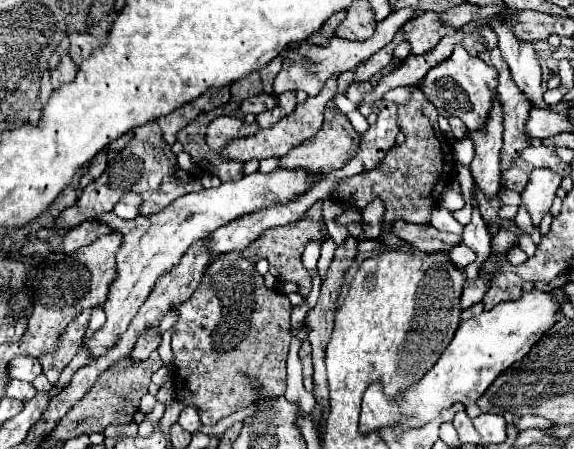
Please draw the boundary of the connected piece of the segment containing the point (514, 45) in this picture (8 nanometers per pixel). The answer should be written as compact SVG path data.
M499 20L499 24L495 24L493 32L499 38L499 50L503 54L503 60L511 68L511 76L513 76L515 84L529 96L529 100L535 104L535 108L549 108L543 102L541 66L535 58L533 46L527 42L515 40L511 26L503 24L503 20Z

